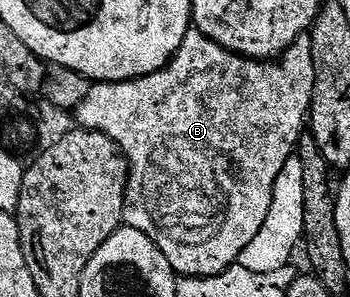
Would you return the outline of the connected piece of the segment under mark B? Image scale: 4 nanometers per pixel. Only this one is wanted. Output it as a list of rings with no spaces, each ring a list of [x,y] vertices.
[[[190,28],[187,36],[183,40],[183,44],[179,48],[176,56],[164,66],[159,72],[148,74],[142,78],[132,78],[130,82],[99,82],[90,85],[87,100],[83,100],[83,104],[75,112],[75,118],[78,118],[80,125],[87,130],[98,130],[107,136],[111,136],[111,140],[115,140],[115,144],[119,144],[119,148],[125,154],[125,159],[129,161],[129,187],[125,193],[125,217],[124,225],[135,228],[139,232],[143,232],[143,236],[147,236],[157,245],[159,252],[163,252],[163,256],[167,256],[167,260],[171,264],[171,268],[178,275],[186,278],[210,278],[216,274],[222,274],[224,270],[230,266],[236,266],[240,263],[243,248],[247,248],[247,244],[251,244],[251,240],[255,240],[259,228],[263,228],[263,220],[267,220],[267,212],[271,212],[271,200],[275,192],[275,180],[279,180],[279,172],[283,172],[283,164],[287,164],[289,158],[294,157],[297,141],[301,139],[301,135],[307,126],[309,117],[309,106],[313,102],[313,89],[315,88],[315,56],[313,55],[313,36],[312,33],[306,32],[301,34],[295,44],[291,44],[291,48],[287,48],[285,53],[276,60],[258,60],[255,58],[244,58],[242,54],[236,54],[230,50],[224,50],[219,44],[212,42],[205,34],[201,34],[195,28]]]

